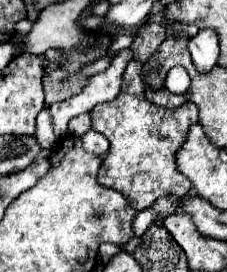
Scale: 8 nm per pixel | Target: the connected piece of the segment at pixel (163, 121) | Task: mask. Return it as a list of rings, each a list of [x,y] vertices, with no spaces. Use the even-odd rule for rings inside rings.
[[[128,62],[122,74],[122,90],[118,98],[108,104],[96,104],[90,116],[92,130],[104,134],[110,140],[110,150],[96,176],[102,186],[124,194],[134,210],[146,210],[162,196],[182,198],[190,192],[192,182],[176,170],[174,160],[188,128],[198,122],[198,108],[192,102],[186,102],[180,108],[168,110],[148,102],[144,96],[142,62]]]

